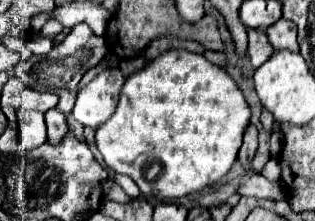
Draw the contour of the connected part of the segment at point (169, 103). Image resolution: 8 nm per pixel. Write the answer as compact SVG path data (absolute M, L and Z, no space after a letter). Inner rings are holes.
M170 48L166 52L162 52L160 56L148 60L144 64L142 70L130 74L122 86L122 92L120 92L120 102L116 106L116 112L96 128L96 146L104 158L104 162L108 164L110 170L118 172L118 174L126 174L130 176L138 186L140 186L140 192L148 198L152 196L160 196L156 200L172 200L172 198L182 198L186 194L192 194L192 192L198 192L202 188L206 188L208 184L214 184L216 180L220 180L222 176L226 176L226 172L232 168L234 160L236 160L236 154L242 146L242 134L246 130L246 126L250 124L250 108L244 100L244 94L242 90L238 88L238 84L230 78L230 74L214 64L210 64L202 54L194 54L194 52L188 52L184 48Z

